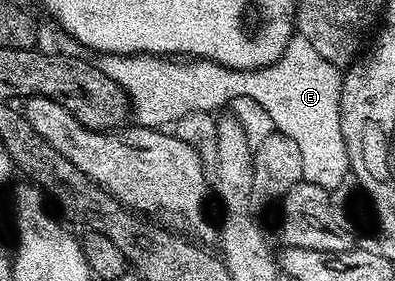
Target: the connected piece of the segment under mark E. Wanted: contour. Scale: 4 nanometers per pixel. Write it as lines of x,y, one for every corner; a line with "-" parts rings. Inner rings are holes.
300,33
294,34
293,40
283,49
281,59
270,67
260,67
254,71
236,71
210,59
196,61
178,61
173,57
159,55
105,55
99,66
111,81
118,83
129,96
132,114
137,115
136,122
142,127
164,128
164,123
175,125
187,113
208,111
217,113
220,107
228,105
232,99
250,99
265,110
265,115
274,123
280,134
291,137
295,145
299,145
299,153
303,157
302,180
319,185
324,191
335,192
335,203
338,208
345,207
356,195
359,195
357,176
351,173
347,145
343,141
343,125
341,124
341,80
342,72
327,57
319,57
315,45
307,41

